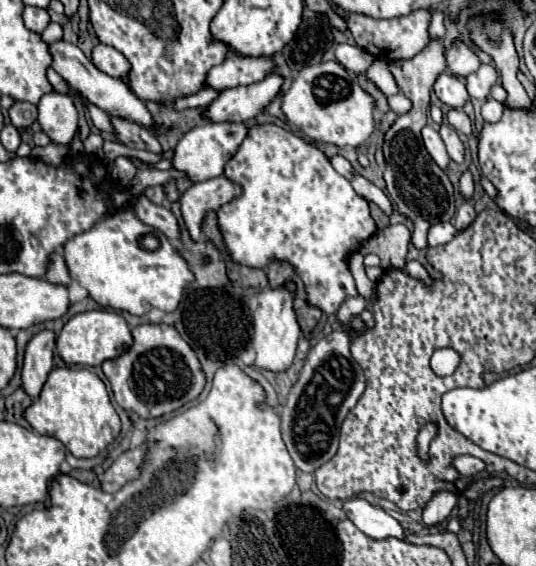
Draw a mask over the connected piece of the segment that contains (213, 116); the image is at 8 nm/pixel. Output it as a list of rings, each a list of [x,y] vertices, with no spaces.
[[[268,75],[264,81],[246,85],[246,87],[234,87],[224,89],[202,113],[202,117],[208,123],[246,123],[252,117],[256,117],[280,91],[282,87],[280,75]]]

